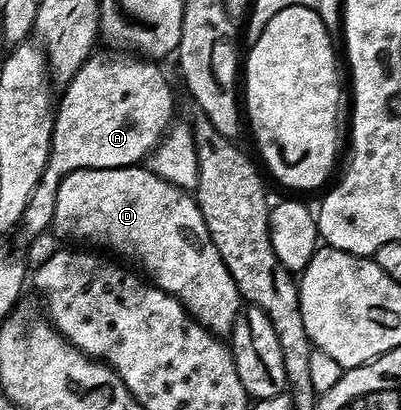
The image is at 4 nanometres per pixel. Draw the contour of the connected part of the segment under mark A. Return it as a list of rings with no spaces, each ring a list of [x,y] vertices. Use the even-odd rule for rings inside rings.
[[[126,51],[106,52],[91,55],[57,98],[48,163],[20,218],[27,238],[51,228],[56,191],[69,173],[145,162],[175,120],[174,93],[155,62]]]

